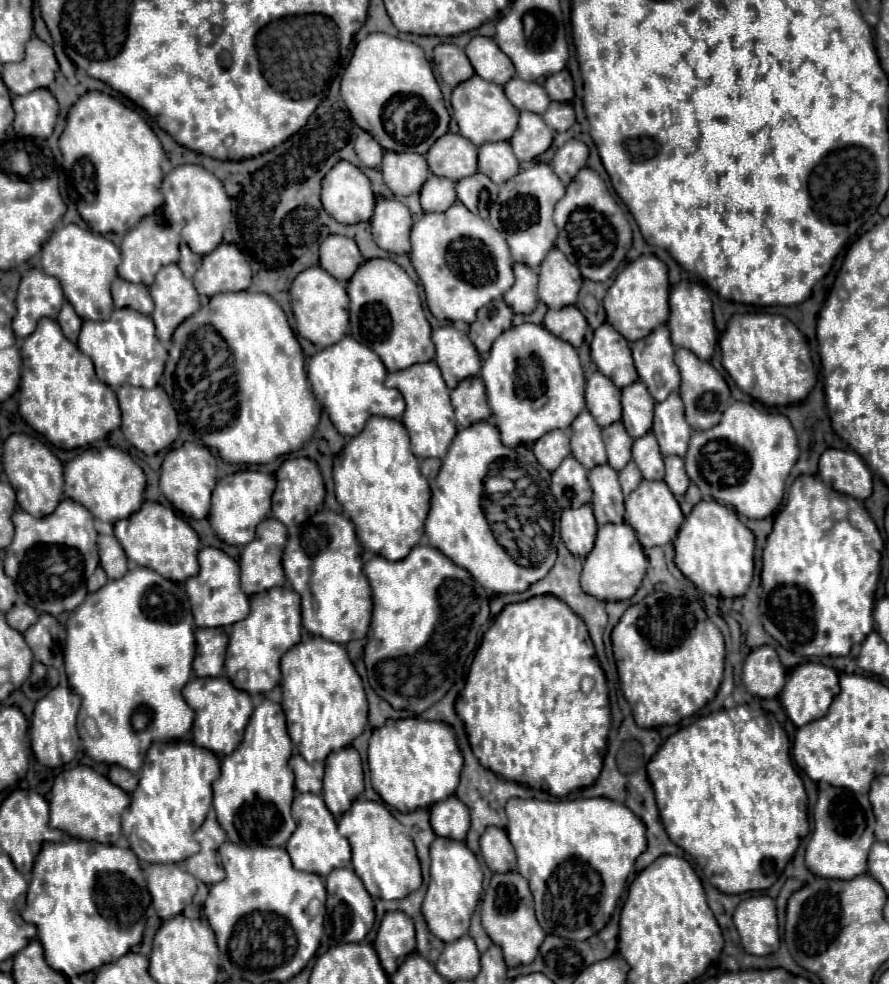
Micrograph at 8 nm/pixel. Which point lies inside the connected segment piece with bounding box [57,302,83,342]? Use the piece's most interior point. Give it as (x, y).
(70, 323)

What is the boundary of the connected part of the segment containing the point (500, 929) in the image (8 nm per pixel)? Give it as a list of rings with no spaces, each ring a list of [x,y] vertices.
[[[519,872],[495,874],[491,884],[481,900],[481,924],[493,944],[503,948],[503,956],[509,968],[517,968],[519,964],[531,964],[539,952],[539,946],[545,940],[545,932],[541,930],[535,918],[533,894],[529,890],[529,882],[521,878]]]

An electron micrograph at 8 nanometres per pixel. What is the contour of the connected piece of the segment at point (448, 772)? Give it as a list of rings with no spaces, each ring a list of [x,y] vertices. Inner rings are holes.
[[[421,718],[389,720],[381,728],[375,728],[369,740],[371,784],[383,802],[401,814],[431,808],[435,802],[453,796],[461,768],[463,756],[455,732],[443,722],[427,722]]]

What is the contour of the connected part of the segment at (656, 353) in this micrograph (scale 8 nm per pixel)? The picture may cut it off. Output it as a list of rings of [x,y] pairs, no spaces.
[[[659,326],[649,338],[633,342],[631,350],[639,380],[657,402],[663,402],[671,392],[679,390],[681,378],[673,360],[675,346],[671,344],[667,326]]]

